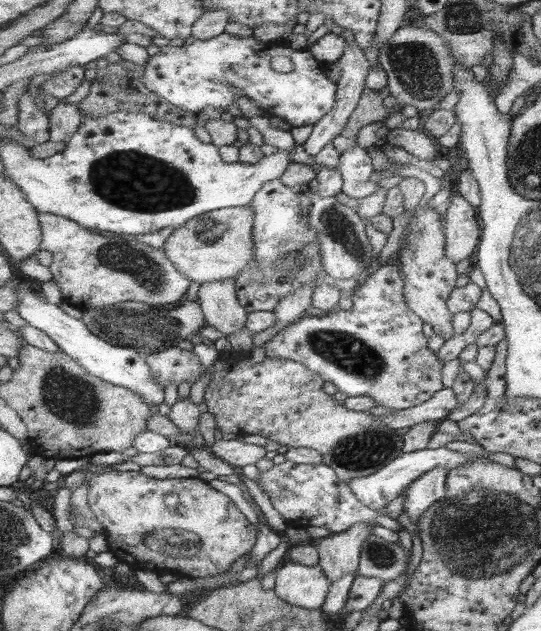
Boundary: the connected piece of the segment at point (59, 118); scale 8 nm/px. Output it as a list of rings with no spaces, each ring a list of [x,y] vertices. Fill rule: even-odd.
[[[61,101],[50,111],[51,140],[56,142],[66,141],[67,138],[79,131],[84,118],[85,115],[82,114],[79,104],[69,104]]]

